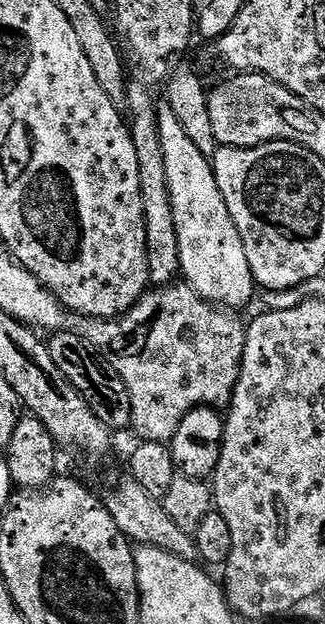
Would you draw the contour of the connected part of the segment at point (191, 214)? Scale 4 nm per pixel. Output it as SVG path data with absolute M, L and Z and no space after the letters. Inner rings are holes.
M162 103L158 107L157 125L163 146L163 162L167 166L167 190L171 194L171 210L175 210L175 234L179 234L179 258L184 283L195 289L211 305L225 310L245 308L253 300L255 281L251 266L247 266L247 250L243 250L243 238L239 238L239 230L231 218L231 210L227 210L227 202L223 202L223 194L219 194L219 182L215 182L210 157L203 155L195 147L195 142L187 138L179 118L171 114L169 104Z

